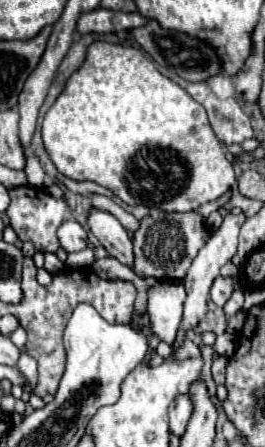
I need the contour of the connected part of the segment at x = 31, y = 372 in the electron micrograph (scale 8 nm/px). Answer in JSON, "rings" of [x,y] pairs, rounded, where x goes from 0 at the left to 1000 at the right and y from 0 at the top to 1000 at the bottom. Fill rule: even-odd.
{"rings":[[[87,790],[79,803],[68,805],[64,826],[87,834],[87,843],[102,850],[102,859],[87,870],[102,877],[121,877],[140,859],[140,810],[125,799],[109,799],[102,790]]]}

